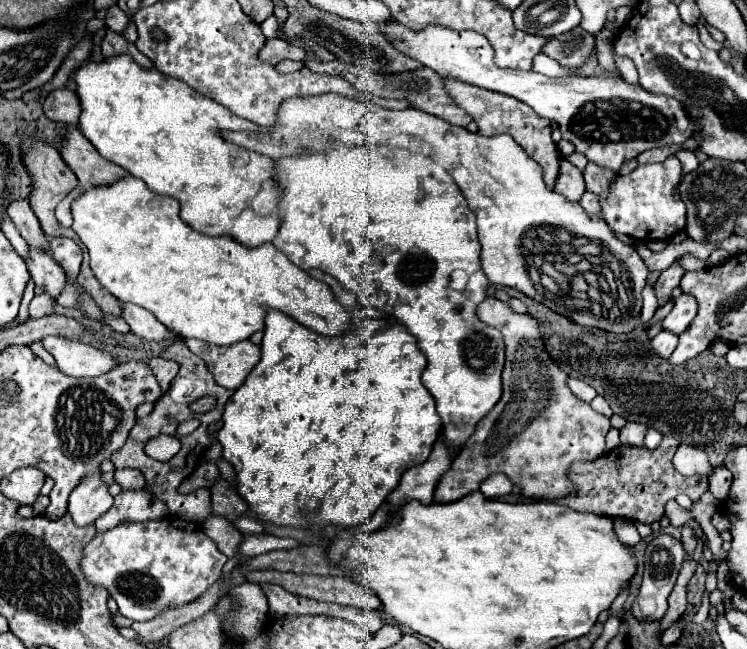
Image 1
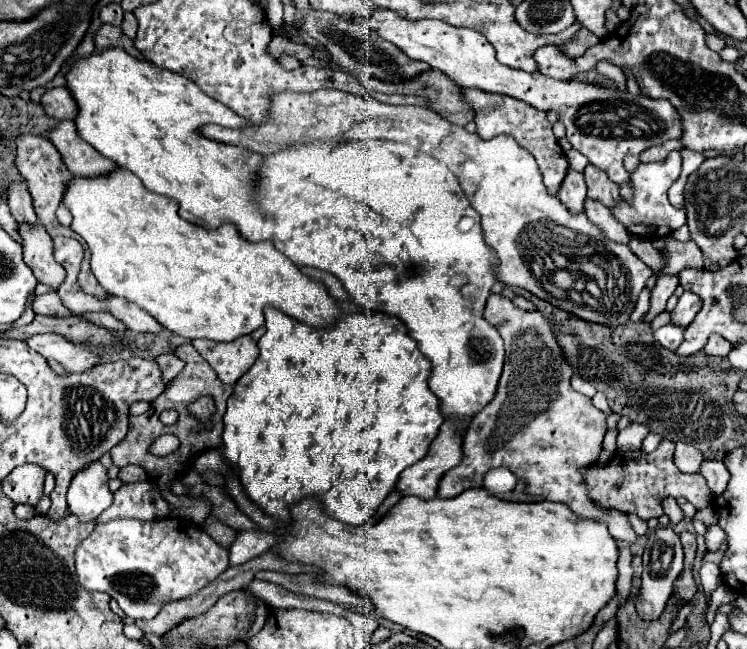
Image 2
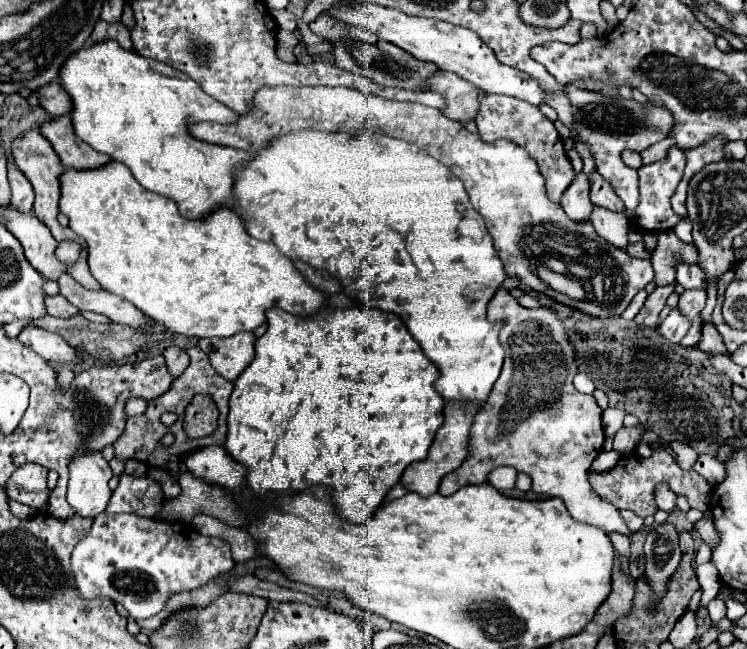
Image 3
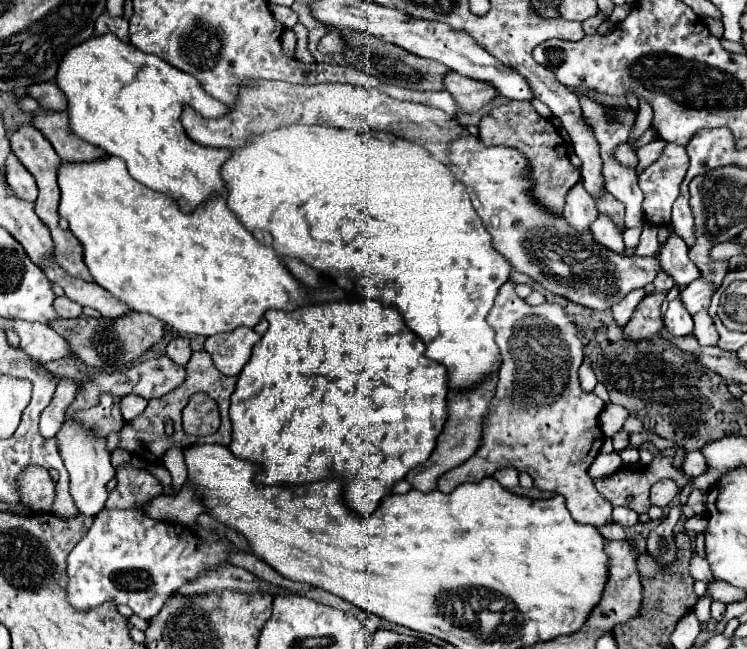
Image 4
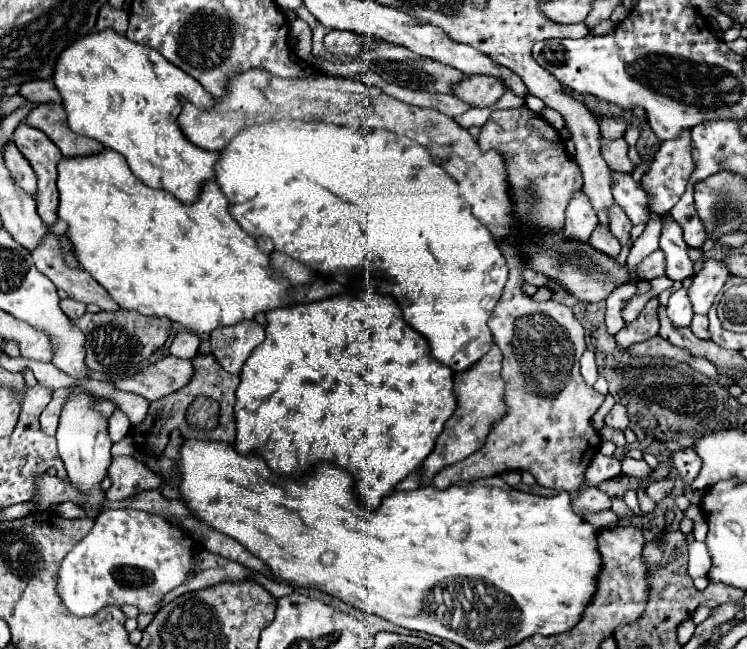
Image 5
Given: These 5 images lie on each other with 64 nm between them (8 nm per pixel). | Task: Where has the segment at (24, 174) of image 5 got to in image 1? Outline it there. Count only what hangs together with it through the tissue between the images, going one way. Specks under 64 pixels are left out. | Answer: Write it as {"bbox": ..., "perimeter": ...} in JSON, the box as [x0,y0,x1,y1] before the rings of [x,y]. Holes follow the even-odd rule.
{"bbox":[8,200,50,254],"perimeter":[[[16,200],[16,204],[10,204],[8,206],[8,216],[12,218],[14,226],[18,228],[20,236],[28,242],[30,248],[38,248],[38,250],[44,250],[46,254],[50,254],[50,246],[48,246],[48,240],[28,204],[28,200]]]}

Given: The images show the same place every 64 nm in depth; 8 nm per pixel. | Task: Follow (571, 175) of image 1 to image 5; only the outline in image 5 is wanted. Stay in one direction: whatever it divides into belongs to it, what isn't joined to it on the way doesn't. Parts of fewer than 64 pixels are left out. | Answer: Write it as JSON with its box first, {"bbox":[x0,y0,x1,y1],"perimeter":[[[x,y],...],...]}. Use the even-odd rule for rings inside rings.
{"bbox":[564,190,598,242],"perimeter":[[[582,190],[574,192],[572,200],[566,208],[566,224],[564,224],[564,236],[574,238],[580,242],[588,242],[592,228],[596,228],[598,216]]]}

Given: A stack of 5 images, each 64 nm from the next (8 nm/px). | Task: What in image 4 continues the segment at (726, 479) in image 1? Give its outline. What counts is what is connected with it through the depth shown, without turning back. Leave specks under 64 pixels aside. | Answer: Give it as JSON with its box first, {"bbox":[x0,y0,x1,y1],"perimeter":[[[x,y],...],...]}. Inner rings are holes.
{"bbox":[682,452,708,476],"perimeter":[[[686,452],[684,460],[682,460],[682,466],[690,476],[700,476],[708,470],[708,462],[706,462],[702,452]]]}

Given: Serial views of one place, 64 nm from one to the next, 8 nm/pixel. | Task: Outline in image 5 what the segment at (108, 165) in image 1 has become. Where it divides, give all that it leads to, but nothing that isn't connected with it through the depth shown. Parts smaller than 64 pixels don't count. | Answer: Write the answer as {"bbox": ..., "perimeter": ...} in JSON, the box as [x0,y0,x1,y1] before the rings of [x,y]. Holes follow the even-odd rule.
{"bbox":[26,104,104,158],"perimeter":[[[40,104],[36,106],[28,118],[26,124],[42,130],[62,152],[64,158],[76,158],[76,156],[88,156],[104,150],[102,144],[96,144],[96,140],[88,140],[84,136],[76,136],[68,124],[66,124],[66,112],[62,106],[56,104]]]}

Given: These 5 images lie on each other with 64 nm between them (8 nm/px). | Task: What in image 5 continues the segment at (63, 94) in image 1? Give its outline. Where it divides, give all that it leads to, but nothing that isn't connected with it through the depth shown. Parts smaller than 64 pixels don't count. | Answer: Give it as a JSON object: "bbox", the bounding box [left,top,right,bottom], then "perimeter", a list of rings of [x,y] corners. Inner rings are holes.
{"bbox":[20,80,62,106],"perimeter":[[[32,80],[32,82],[28,82],[28,84],[22,84],[22,86],[20,86],[20,94],[22,94],[26,100],[34,102],[36,106],[38,106],[38,104],[50,104],[50,102],[62,104],[60,92],[56,90],[56,86],[54,86],[52,80]]]}

